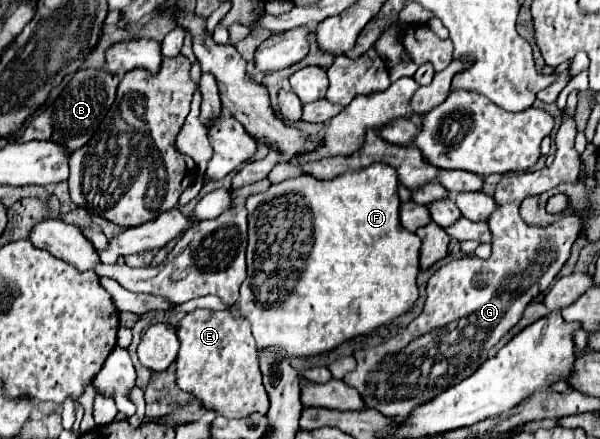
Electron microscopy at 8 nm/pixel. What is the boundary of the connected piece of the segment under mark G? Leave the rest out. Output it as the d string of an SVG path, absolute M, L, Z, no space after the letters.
M570 93L562 113L562 125L554 139L556 159L550 167L528 173L510 173L496 185L494 199L500 203L500 209L488 221L494 233L492 257L483 261L473 254L463 256L473 261L456 259L444 263L428 281L428 299L422 313L386 343L354 353L358 367L348 373L344 381L358 389L368 409L376 409L388 417L408 419L412 409L470 377L488 359L488 351L502 339L502 335L520 321L526 305L550 287L570 257L573 243L580 235L580 221L578 217L568 215L544 229L530 227L520 219L518 207L522 199L530 195L578 179L580 155L574 149L574 115L576 93Z

